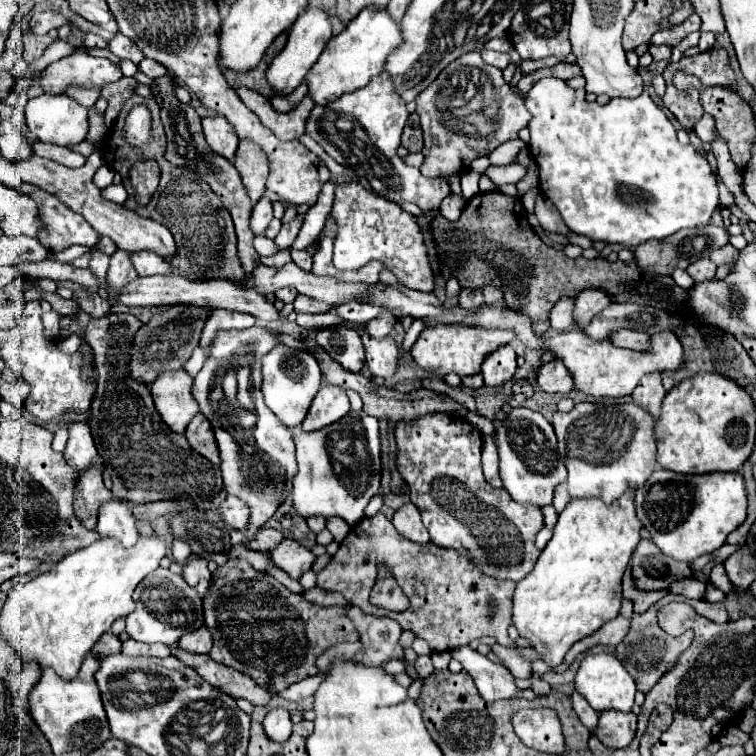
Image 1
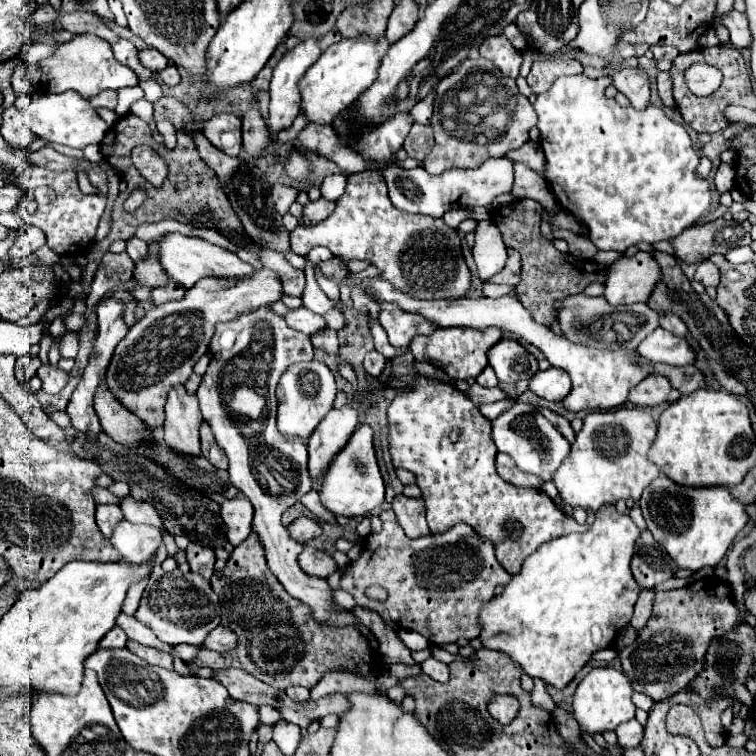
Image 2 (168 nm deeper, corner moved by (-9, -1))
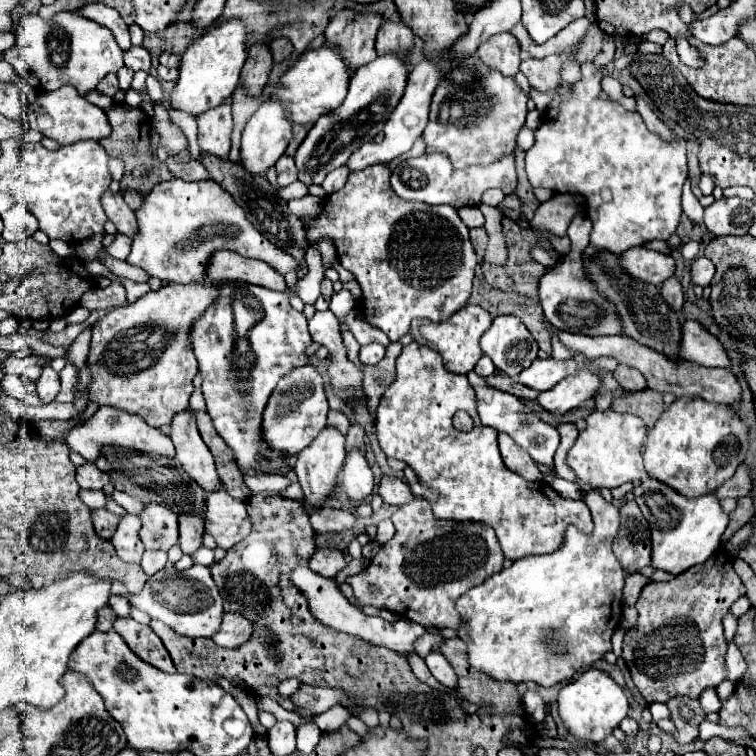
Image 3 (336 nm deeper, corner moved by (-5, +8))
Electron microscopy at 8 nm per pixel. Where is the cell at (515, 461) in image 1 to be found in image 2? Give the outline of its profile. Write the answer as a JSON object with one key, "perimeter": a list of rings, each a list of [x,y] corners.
{"perimeter":[[[515,403],[509,411],[501,413],[493,421],[493,441],[501,453],[511,455],[511,459],[523,473],[541,477],[543,493],[547,493],[551,499],[557,497],[557,487],[553,483],[553,475],[559,469],[559,465],[563,463],[563,459],[569,455],[569,443],[555,429],[555,425],[549,419],[545,419],[533,405]]]}

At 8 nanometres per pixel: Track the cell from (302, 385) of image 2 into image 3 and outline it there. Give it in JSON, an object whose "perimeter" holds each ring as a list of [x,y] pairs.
{"perimeter":[[[311,364],[295,368],[291,370],[291,374],[285,374],[283,380],[277,382],[263,410],[263,426],[261,426],[263,440],[273,450],[281,452],[285,458],[293,458],[303,448],[307,448],[327,426],[327,412],[329,412],[329,406],[323,392],[321,374]]]}

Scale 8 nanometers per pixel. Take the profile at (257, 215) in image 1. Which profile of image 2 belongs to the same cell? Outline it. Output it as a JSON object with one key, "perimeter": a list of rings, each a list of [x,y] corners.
{"perimeter":[[[281,183],[273,185],[273,191],[271,191],[271,195],[273,195],[273,201],[275,201],[275,211],[277,211],[279,215],[285,215],[285,213],[289,211],[291,203],[295,201],[297,193],[299,193],[299,189],[295,189],[295,187],[281,185]]]}

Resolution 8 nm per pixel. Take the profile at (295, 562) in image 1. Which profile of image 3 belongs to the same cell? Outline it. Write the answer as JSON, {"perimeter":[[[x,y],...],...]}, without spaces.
{"perimeter":[[[335,548],[315,550],[315,554],[309,562],[309,568],[315,570],[317,574],[321,574],[323,578],[335,578],[345,566],[347,566],[345,554],[341,550],[335,550]]]}

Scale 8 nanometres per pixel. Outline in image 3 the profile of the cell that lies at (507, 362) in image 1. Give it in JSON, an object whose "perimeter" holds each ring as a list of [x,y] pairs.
{"perimeter":[[[511,314],[493,318],[491,328],[481,338],[481,348],[493,360],[495,368],[511,378],[531,366],[539,350],[521,318]]]}

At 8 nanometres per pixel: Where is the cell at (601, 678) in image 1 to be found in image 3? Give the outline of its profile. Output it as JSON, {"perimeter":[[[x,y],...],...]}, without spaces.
{"perimeter":[[[587,670],[559,690],[557,708],[565,730],[573,734],[579,744],[599,744],[611,736],[611,732],[627,716],[629,702],[621,686],[609,674],[601,670]]]}

